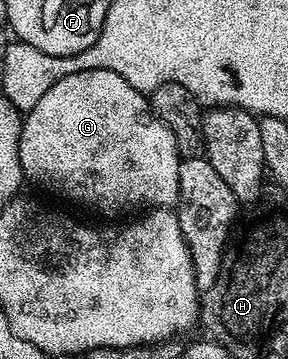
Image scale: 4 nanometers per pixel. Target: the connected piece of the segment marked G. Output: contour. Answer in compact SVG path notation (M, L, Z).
M91 68L74 74L66 74L66 78L54 82L54 86L50 86L50 90L46 90L46 94L42 94L42 98L38 98L36 105L23 117L20 125L19 154L22 170L29 181L33 180L36 184L45 184L46 187L61 192L66 199L77 200L80 204L89 204L90 207L97 208L100 212L128 212L131 208L140 208L136 210L168 208L175 205L180 199L178 166L182 157L176 145L174 134L156 117L149 97L145 93L139 92L134 86L130 86L130 82L126 82L126 78L122 78L114 70Z

